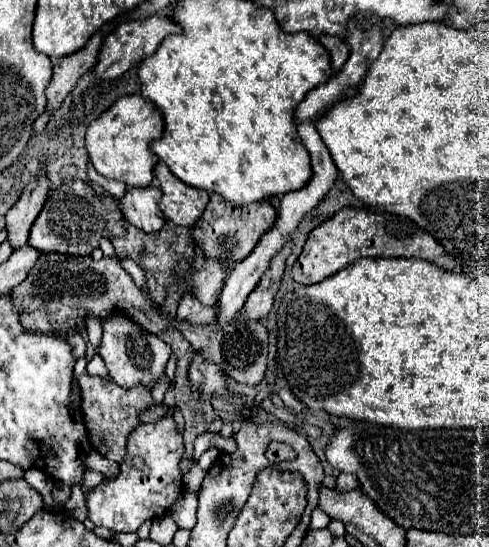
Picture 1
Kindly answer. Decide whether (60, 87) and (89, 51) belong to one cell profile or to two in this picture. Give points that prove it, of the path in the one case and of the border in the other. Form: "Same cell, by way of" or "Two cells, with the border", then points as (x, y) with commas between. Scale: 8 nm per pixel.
Same cell, by way of (68, 67)

